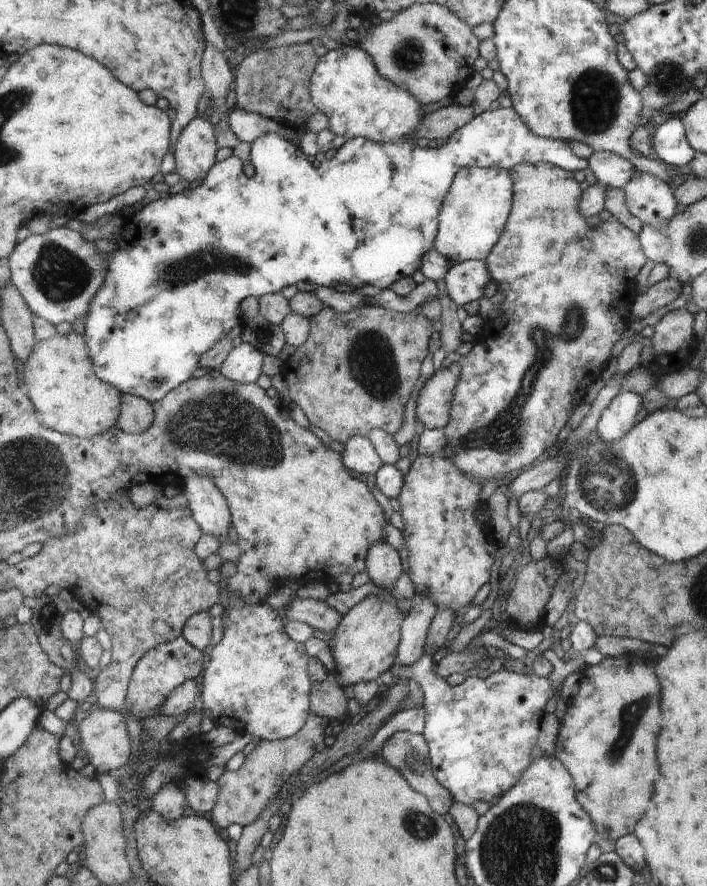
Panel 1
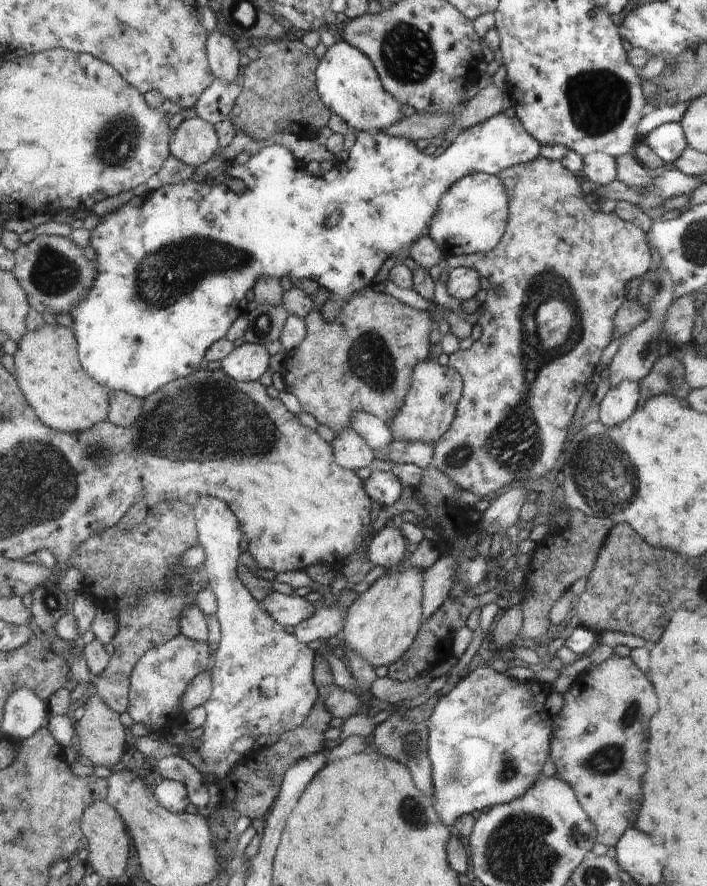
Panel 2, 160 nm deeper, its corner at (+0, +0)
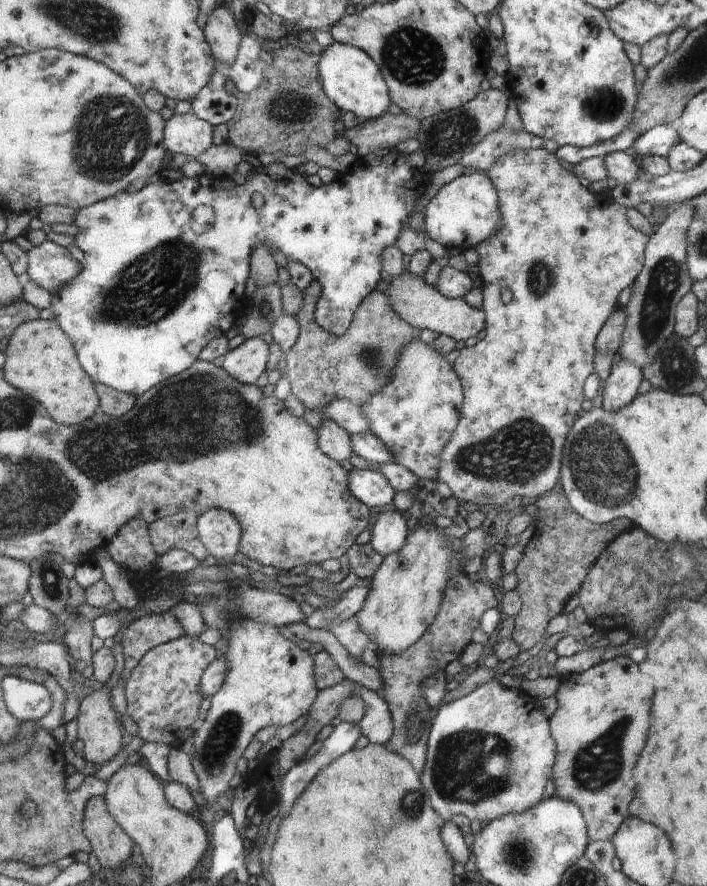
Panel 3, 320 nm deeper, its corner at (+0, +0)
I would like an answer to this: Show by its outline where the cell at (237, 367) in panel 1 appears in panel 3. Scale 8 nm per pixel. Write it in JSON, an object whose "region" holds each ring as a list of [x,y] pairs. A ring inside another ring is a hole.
{"region":[[[252,337],[229,350],[222,366],[235,382],[254,385],[260,374],[266,370],[268,354],[270,350],[262,337]]]}

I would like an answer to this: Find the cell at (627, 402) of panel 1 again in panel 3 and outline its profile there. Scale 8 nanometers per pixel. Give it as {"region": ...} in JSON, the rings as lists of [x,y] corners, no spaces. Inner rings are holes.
{"region":[[[618,358],[604,382],[602,406],[607,411],[617,411],[629,405],[638,394],[643,371],[631,360]]]}

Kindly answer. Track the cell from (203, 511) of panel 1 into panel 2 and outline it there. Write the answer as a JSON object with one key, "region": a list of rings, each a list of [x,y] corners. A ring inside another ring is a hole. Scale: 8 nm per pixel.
{"region":[[[210,495],[200,496],[194,511],[198,520],[199,544],[205,554],[202,576],[216,597],[217,611],[214,615],[218,619],[221,632],[218,649],[210,665],[212,692],[210,698],[202,705],[207,717],[203,724],[201,743],[197,749],[208,770],[214,772],[211,761],[226,758],[226,752],[238,738],[281,735],[298,728],[309,716],[322,691],[315,685],[314,679],[314,660],[318,653],[310,649],[307,644],[301,643],[295,635],[288,634],[284,629],[285,626],[276,622],[271,614],[264,610],[260,601],[244,586],[244,582],[238,580],[236,566],[240,554],[242,524],[238,524],[236,515],[232,514],[232,510],[225,502]]]}

